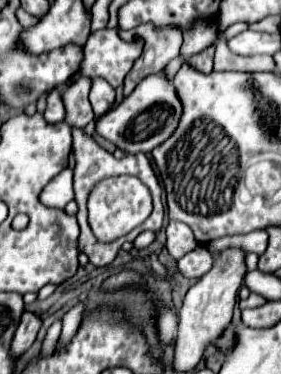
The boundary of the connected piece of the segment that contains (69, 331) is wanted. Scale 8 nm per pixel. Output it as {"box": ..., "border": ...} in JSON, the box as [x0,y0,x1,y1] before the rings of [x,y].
{"box":[61,303,85,343],"border":[[[77,303],[75,307],[71,307],[65,315],[63,315],[63,331],[61,331],[61,343],[67,343],[73,333],[77,331],[79,323],[81,323],[81,317],[83,317],[83,311],[85,311],[85,303]]]}

